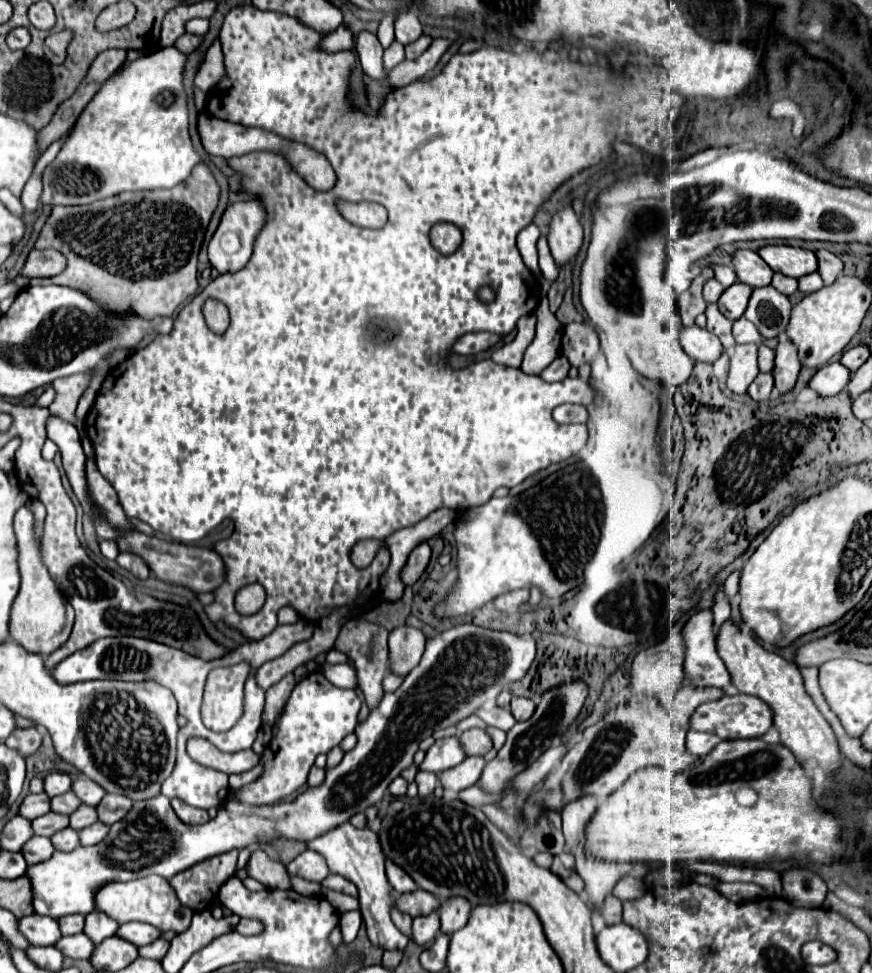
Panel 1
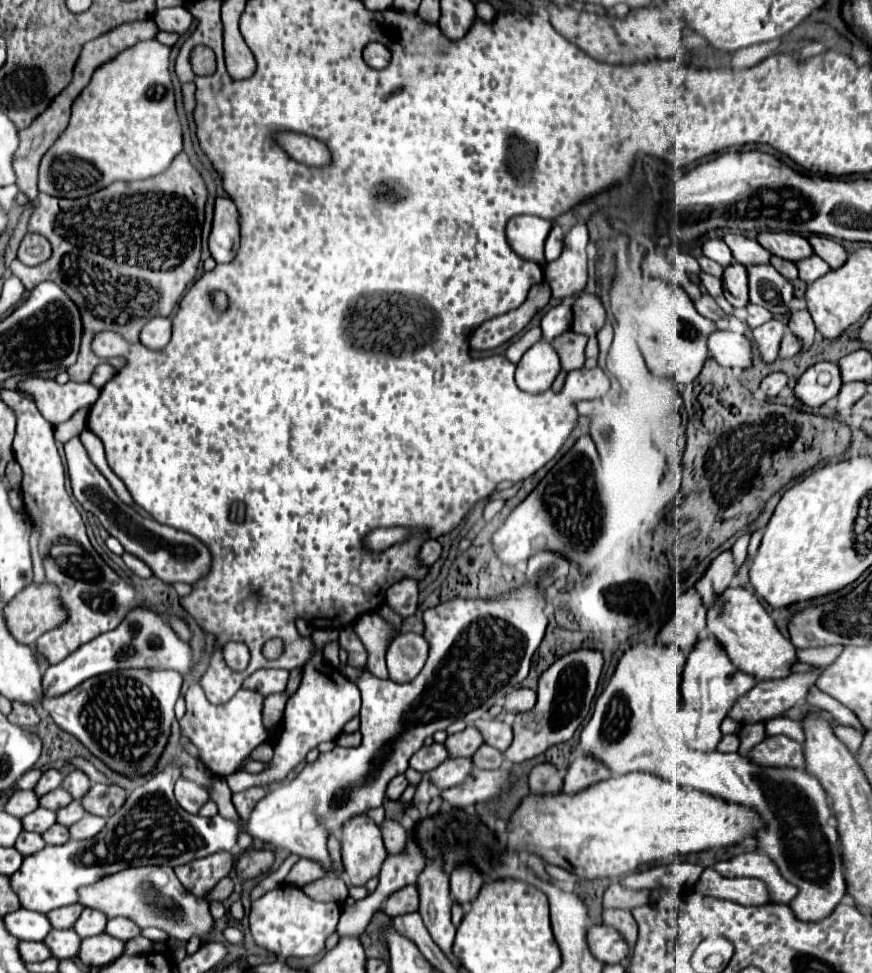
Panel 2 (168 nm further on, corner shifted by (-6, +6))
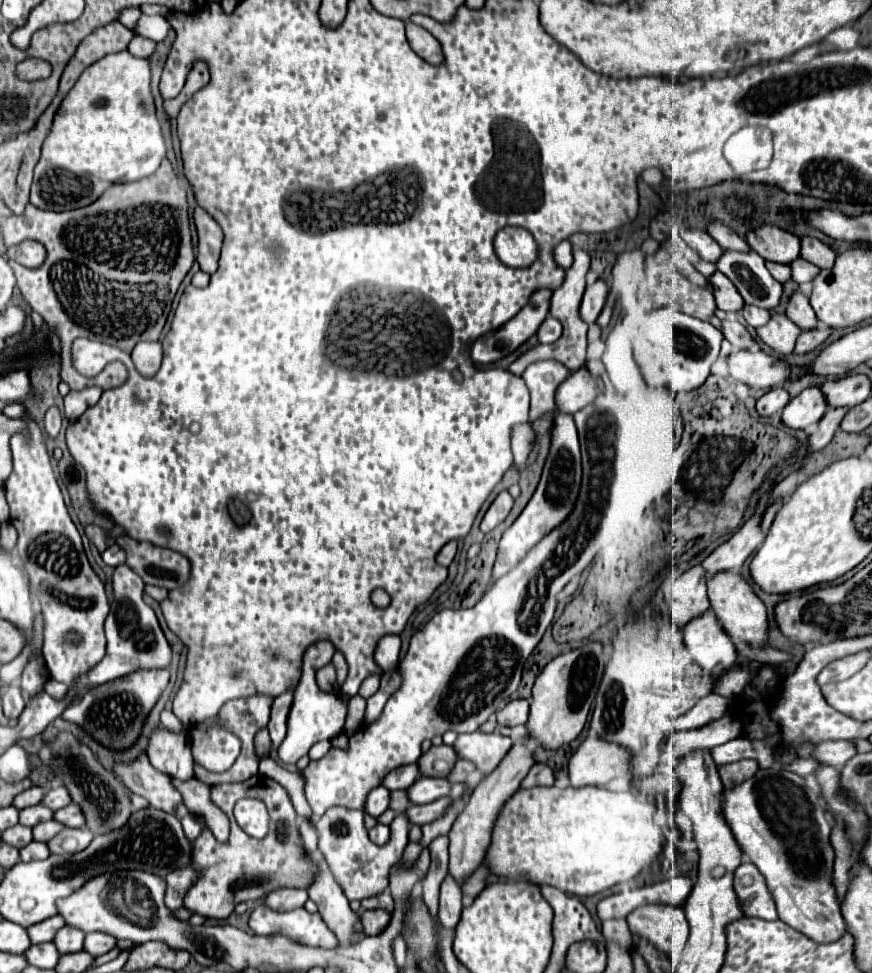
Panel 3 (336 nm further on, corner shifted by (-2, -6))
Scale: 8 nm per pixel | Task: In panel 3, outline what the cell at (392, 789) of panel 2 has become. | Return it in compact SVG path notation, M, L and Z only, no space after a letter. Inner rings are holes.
M386 787L372 789L370 795L366 797L366 813L372 817L380 817L388 809L388 801L390 801L390 791Z

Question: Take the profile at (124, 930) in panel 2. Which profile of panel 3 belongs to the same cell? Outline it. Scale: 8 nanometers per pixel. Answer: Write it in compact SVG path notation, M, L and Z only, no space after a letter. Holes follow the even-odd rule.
M88 933L84 939L84 951L98 957L116 947L116 939L106 933Z

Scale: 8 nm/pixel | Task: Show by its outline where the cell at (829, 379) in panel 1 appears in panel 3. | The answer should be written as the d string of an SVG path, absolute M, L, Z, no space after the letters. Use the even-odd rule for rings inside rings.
M818 387L804 389L782 411L782 423L790 429L808 429L818 423L826 411L826 399Z

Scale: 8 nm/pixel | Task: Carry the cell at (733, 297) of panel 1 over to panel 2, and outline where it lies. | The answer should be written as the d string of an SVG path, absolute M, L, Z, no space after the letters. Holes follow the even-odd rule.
M732 263L730 267L726 267L722 283L724 283L724 295L732 307L748 305L748 277L744 265Z

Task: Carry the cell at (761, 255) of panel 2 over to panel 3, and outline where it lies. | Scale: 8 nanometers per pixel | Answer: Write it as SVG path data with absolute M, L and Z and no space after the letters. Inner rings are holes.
M712 221L706 231L712 235L714 241L718 241L718 245L722 249L736 249L736 251L748 251L748 243L744 237L740 237L732 227L720 223L720 221Z

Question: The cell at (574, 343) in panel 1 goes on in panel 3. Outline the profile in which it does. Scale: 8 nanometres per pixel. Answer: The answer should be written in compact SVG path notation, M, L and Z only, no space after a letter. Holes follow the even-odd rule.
M598 279L596 283L586 287L584 299L582 299L582 307L580 307L580 315L586 323L594 323L606 303L606 295L608 295L608 283L604 279Z

